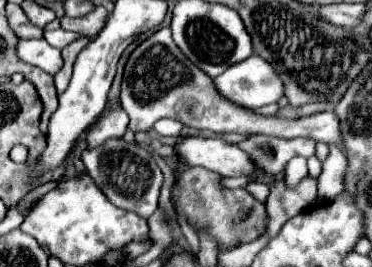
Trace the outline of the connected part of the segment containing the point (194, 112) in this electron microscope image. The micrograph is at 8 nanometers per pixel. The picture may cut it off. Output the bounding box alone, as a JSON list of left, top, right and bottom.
[121,29,341,147]

